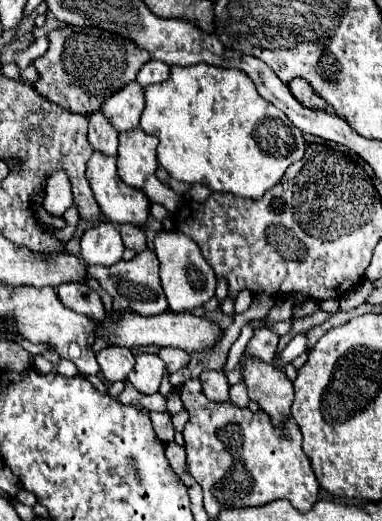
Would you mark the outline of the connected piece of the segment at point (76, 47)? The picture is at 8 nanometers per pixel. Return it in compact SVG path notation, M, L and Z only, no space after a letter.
M65 26L49 32L49 42L49 50L33 62L41 74L35 90L75 114L91 114L97 110L105 98L133 82L139 68L151 60L151 54L139 50L131 40L101 28Z

